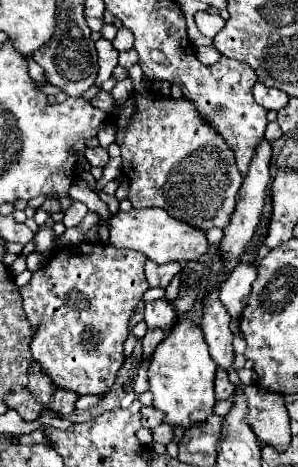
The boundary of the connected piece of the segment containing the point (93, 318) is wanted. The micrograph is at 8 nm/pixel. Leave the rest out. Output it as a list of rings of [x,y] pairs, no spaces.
[[[76,244],[56,250],[44,268],[32,274],[32,280],[20,288],[24,310],[32,326],[38,328],[32,340],[32,356],[56,386],[80,396],[104,396],[110,392],[116,372],[124,364],[124,342],[128,338],[128,318],[142,294],[148,290],[144,276],[144,254],[134,250],[116,250],[108,244]]]

